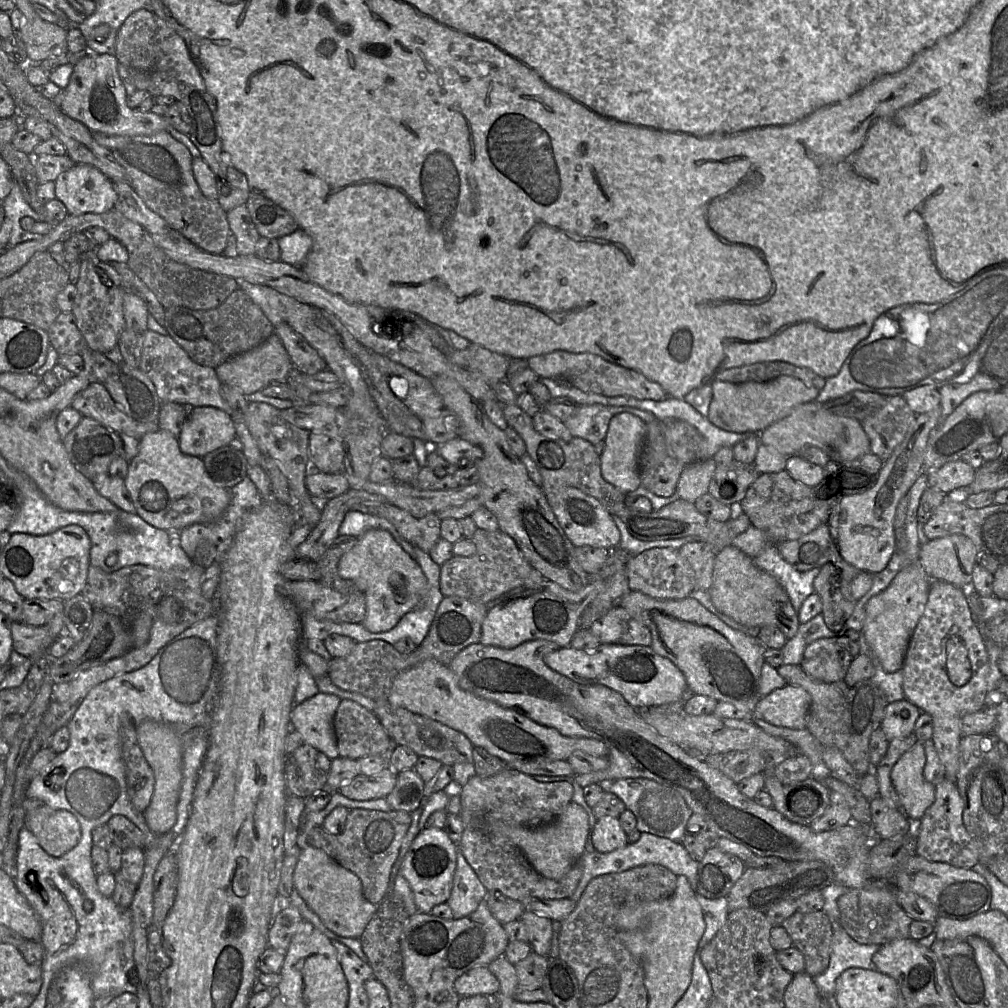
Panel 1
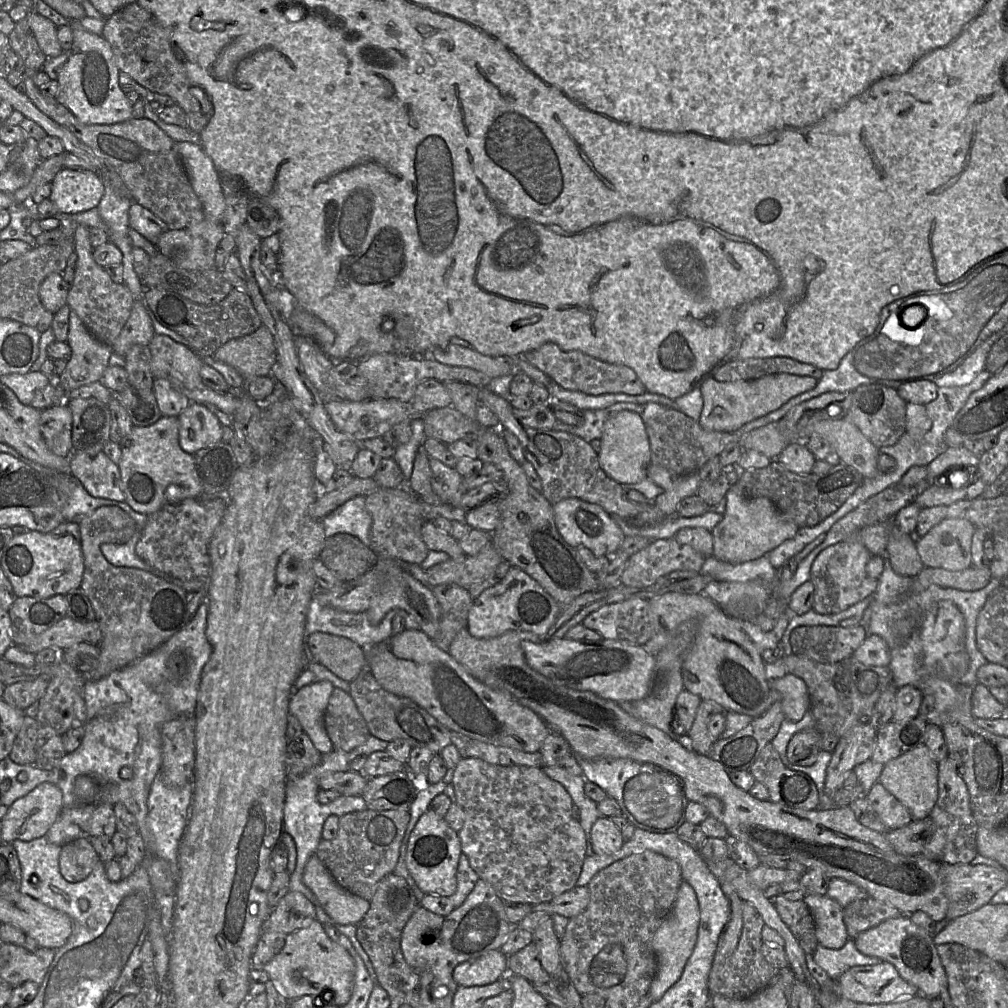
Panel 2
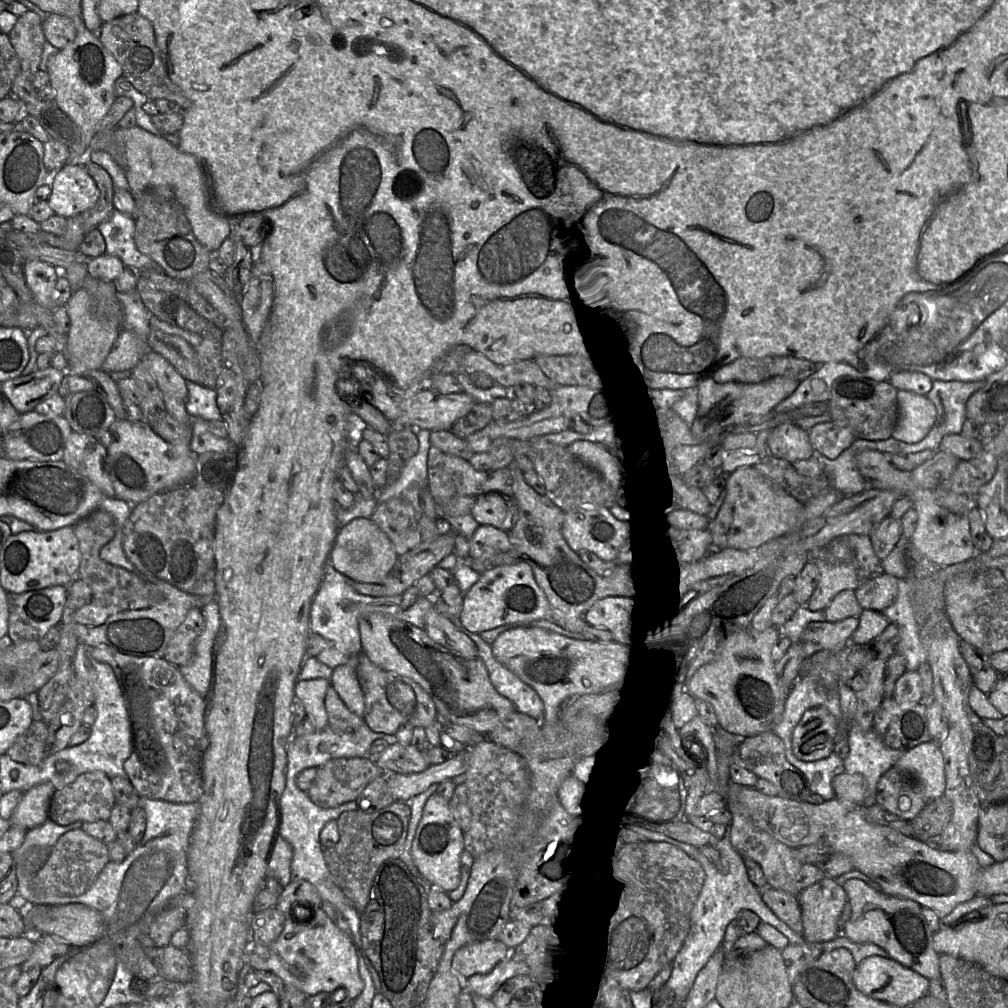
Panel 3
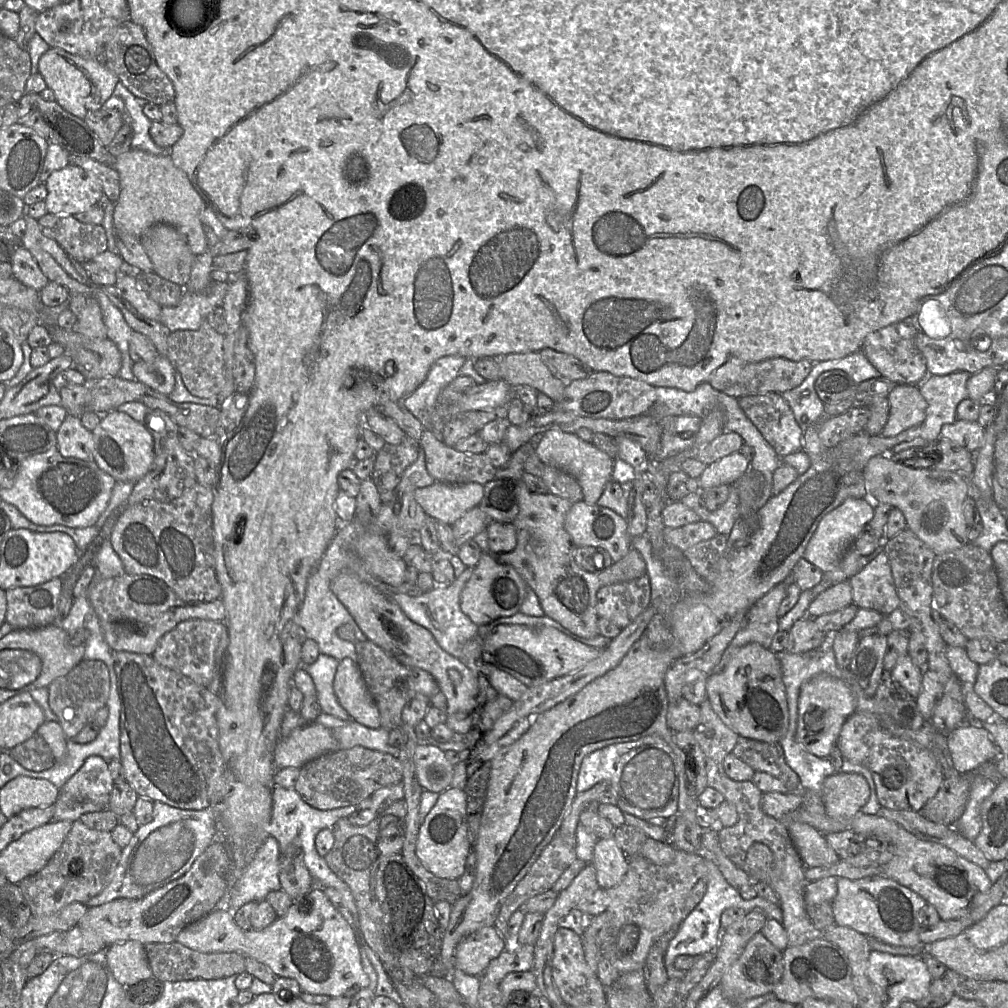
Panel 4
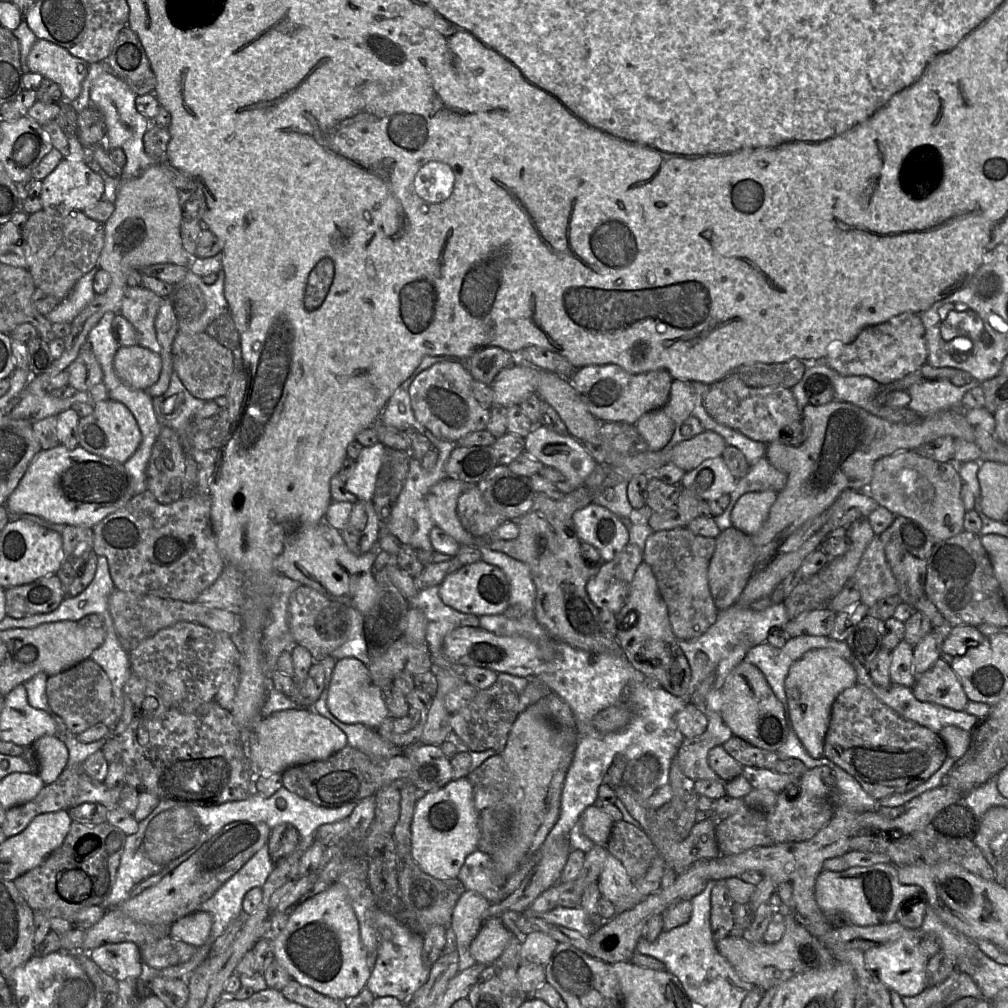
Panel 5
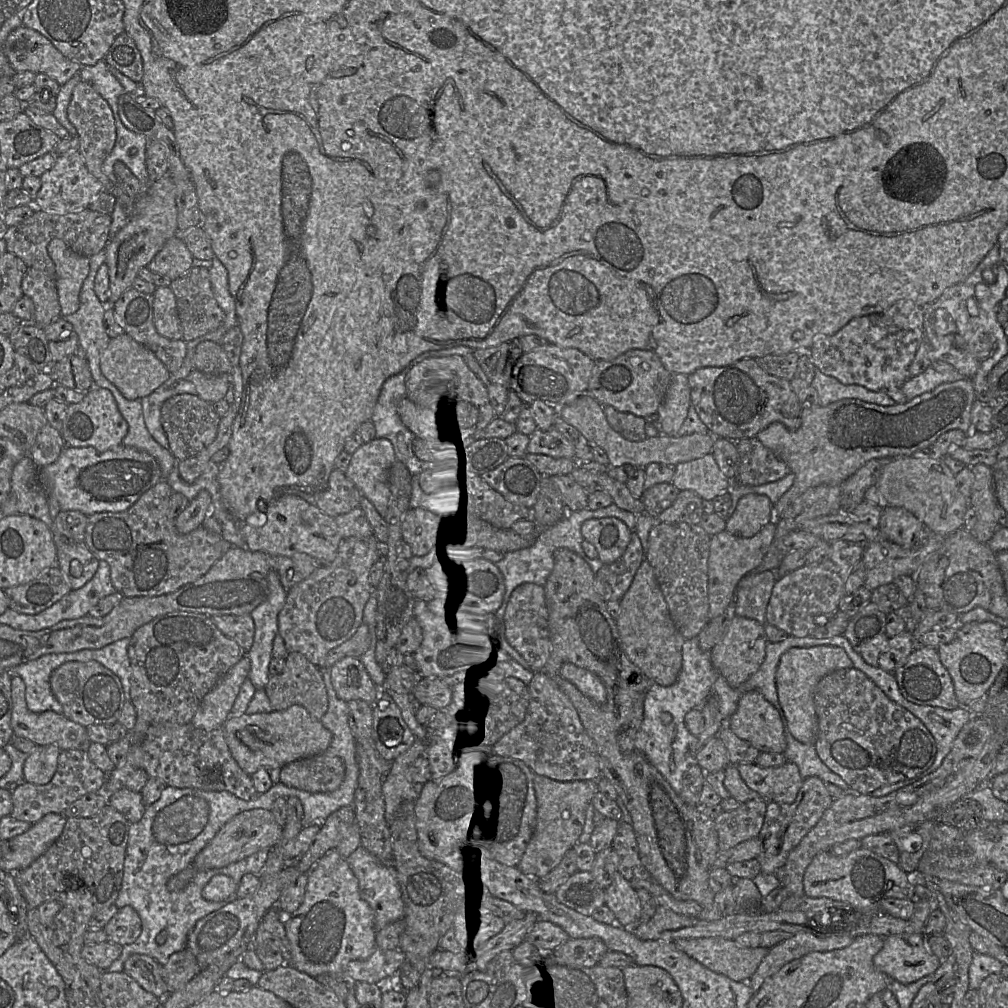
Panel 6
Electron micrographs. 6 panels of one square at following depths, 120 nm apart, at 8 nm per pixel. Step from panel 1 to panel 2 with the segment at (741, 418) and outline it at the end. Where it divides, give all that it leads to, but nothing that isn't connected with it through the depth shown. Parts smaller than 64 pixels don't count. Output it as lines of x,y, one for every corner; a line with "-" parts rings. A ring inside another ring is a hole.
789,373
765,375
755,380
719,382
713,377
705,379
698,387
703,398
699,425
710,431
733,432
748,422
766,415
785,404
791,398
813,389
816,379

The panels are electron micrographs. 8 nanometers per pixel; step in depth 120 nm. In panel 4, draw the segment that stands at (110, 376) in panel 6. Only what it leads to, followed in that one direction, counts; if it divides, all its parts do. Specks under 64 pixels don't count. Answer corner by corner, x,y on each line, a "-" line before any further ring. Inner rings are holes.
159,355
153,361
137,361
133,364
135,379
151,389
169,395
175,387
175,368
166,357

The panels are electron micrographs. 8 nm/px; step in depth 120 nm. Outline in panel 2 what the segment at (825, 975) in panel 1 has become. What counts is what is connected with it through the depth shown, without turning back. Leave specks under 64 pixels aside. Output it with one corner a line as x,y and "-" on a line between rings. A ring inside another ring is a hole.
850,938
839,949
818,946
814,952
814,960
831,979
837,981
853,967
876,965
882,962
877,957
862,954

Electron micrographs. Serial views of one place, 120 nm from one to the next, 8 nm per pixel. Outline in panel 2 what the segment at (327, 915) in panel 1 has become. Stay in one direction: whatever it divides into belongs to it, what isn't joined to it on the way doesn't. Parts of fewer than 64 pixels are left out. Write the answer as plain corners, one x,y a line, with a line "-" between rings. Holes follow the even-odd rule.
316,854
307,861
302,879
335,924
357,926
370,909
369,901
350,893
335,881

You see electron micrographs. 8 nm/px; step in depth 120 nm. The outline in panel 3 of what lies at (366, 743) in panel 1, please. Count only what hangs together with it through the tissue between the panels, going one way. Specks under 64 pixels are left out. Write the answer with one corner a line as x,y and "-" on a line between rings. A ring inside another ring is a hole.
332,686
329,687
325,696
325,709
328,727
338,733
352,733
365,723
363,718
347,708

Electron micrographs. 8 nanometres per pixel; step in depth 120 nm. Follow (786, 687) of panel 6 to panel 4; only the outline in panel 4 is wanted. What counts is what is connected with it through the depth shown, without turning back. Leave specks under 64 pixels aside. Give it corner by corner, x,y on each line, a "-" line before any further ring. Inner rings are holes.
820,674
801,687
798,700
798,717
795,740
806,752
828,758
836,747
841,728
856,710
856,698
846,683
838,678

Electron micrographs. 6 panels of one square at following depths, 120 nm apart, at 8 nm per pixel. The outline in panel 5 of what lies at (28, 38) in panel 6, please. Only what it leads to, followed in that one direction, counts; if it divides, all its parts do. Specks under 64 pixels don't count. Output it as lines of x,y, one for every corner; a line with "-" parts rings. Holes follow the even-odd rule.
38,39
32,46
27,65
32,73
39,73
44,78
52,80
59,85
63,100
74,101
81,93
82,83
89,70
89,63
81,58
74,57
69,51
47,40

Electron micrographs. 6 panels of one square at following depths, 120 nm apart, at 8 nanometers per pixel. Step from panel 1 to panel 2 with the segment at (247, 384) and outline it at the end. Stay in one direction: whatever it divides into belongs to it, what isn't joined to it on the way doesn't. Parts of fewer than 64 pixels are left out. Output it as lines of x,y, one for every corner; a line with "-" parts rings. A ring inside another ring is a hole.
262,324
255,332
221,346
214,359
233,366
243,378
270,376
277,361
274,336

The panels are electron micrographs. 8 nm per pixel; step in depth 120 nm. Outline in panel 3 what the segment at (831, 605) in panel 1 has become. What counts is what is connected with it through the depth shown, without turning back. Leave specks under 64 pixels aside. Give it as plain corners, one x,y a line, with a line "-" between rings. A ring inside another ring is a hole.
844,535
831,540
811,556
819,571
817,586
806,603
811,611
824,611
832,599
841,591
855,590
862,584
883,573
881,560
875,555
871,539
867,535

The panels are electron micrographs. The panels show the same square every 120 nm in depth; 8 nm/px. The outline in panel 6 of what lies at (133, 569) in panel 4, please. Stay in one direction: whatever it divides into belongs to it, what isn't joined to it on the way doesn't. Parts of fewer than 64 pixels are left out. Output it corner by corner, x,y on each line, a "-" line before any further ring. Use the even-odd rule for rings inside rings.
162,479
147,490
129,509
122,512
96,513
88,516
84,544
98,558
110,566
111,582
124,597
161,596
172,593
205,575
223,555
223,538
202,526
188,534
180,534
169,501
173,490

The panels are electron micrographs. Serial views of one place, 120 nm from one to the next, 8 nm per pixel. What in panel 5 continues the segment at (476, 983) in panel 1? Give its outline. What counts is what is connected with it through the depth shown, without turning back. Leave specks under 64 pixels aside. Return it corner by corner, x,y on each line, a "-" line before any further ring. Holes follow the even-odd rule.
499,917
488,918
470,945
476,963
490,965
500,958
512,933

